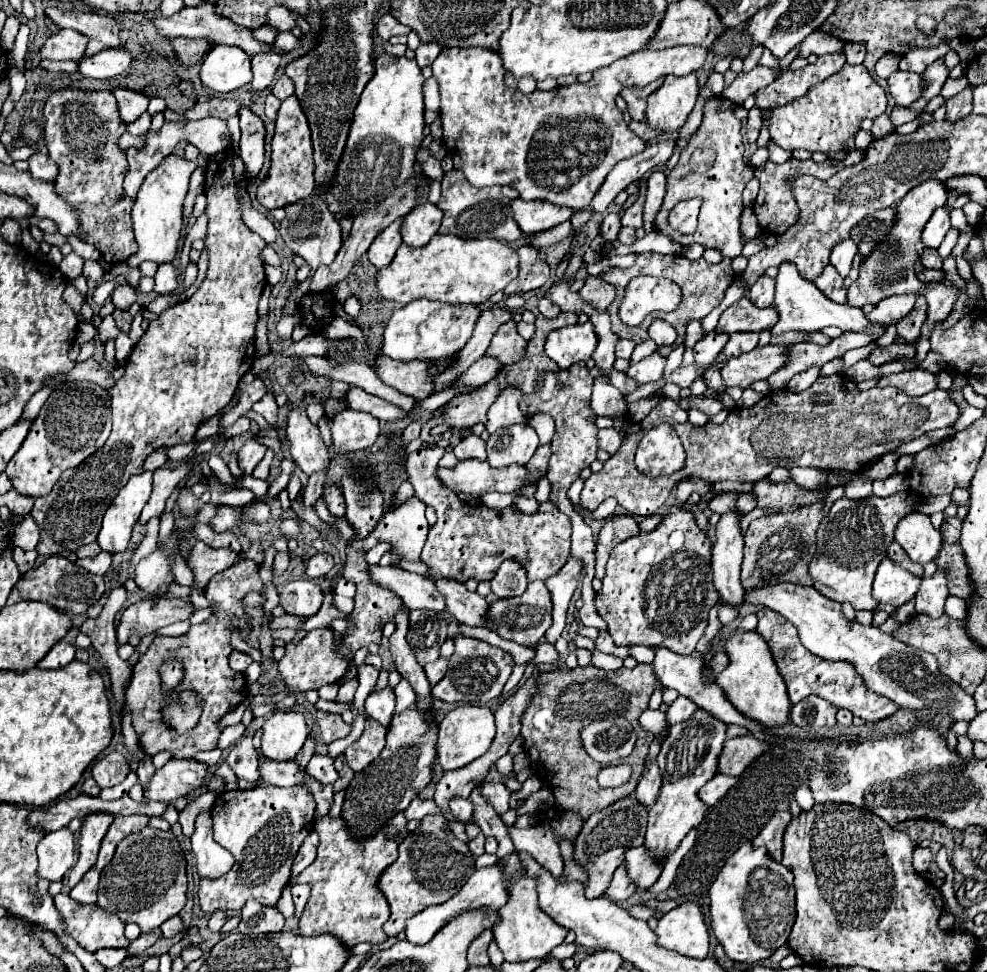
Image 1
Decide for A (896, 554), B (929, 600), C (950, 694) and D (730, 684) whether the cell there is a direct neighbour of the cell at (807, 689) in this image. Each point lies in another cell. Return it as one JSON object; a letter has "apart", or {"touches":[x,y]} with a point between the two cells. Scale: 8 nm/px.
{"A":"apart","B":"apart","C":{"touches":[831,660]},"D":{"touches":[776,665]}}

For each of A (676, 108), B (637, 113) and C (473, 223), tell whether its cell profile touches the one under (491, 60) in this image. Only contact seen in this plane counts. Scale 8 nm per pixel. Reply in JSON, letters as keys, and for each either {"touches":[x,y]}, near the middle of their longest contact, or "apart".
{"A":{"touches":[678,75]},"B":{"touches":[641,86]},"C":{"touches":[486,186]}}

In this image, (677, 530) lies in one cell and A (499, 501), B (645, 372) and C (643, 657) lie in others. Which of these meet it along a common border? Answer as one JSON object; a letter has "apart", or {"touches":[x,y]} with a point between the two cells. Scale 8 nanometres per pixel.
{"A":"apart","B":"apart","C":{"touches":[641,645]}}

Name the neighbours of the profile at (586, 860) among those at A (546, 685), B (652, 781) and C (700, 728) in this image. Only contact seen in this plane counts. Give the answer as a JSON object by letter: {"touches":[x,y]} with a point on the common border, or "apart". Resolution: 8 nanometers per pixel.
{"A":{"touches":[608,805]},"B":{"touches":[640,801]},"C":{"touches":[646,826]}}

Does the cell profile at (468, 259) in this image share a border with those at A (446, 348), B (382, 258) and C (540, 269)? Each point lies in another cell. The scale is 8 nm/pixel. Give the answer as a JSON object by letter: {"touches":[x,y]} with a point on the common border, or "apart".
{"A":{"touches":[441,301]},"B":{"touches":[392,259]},"C":{"touches":[518,271]}}

